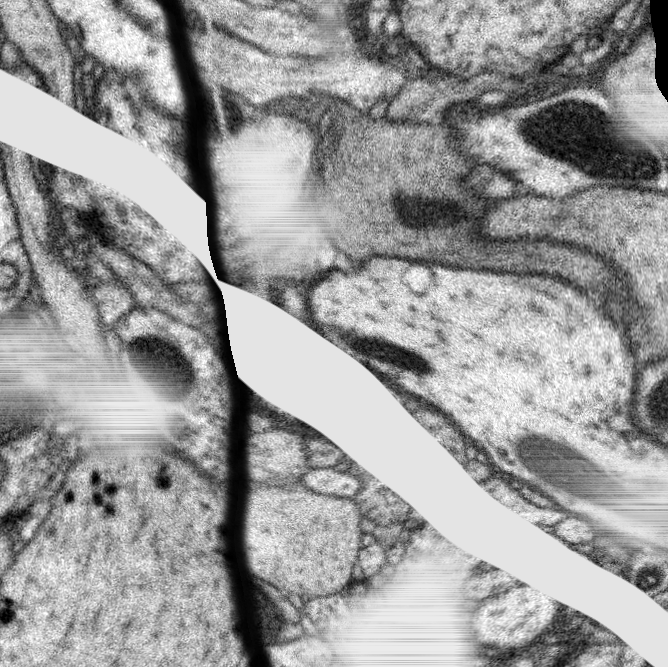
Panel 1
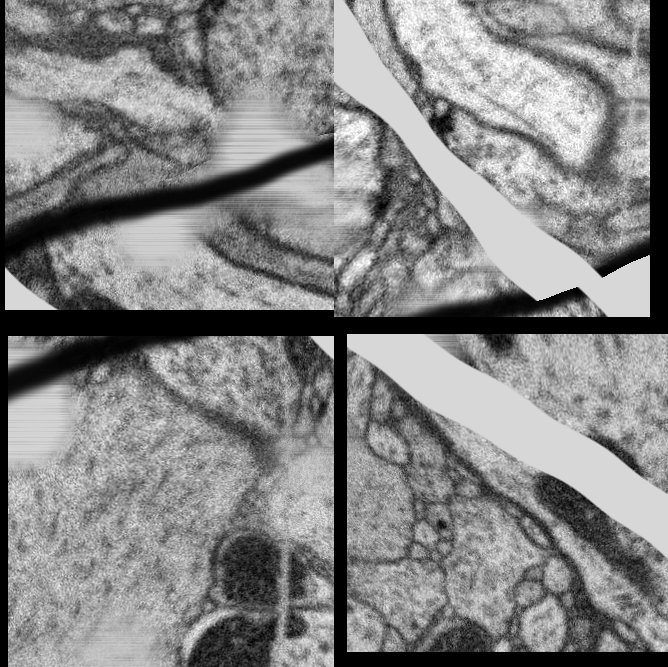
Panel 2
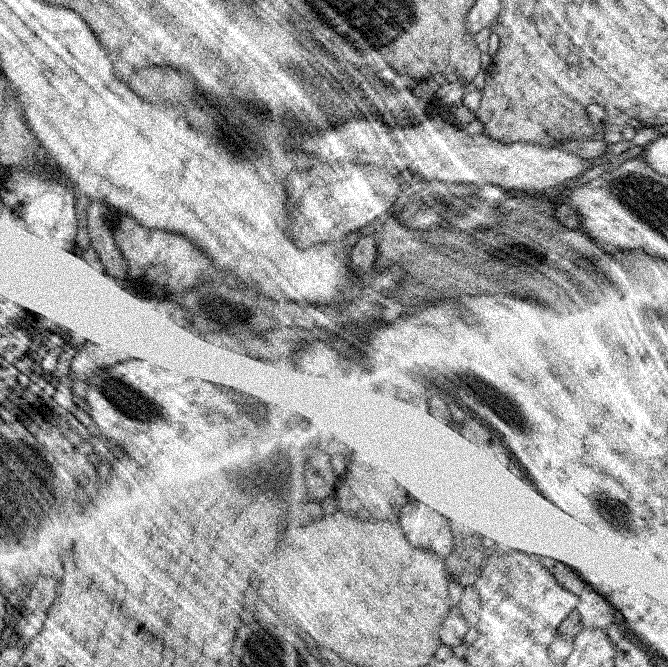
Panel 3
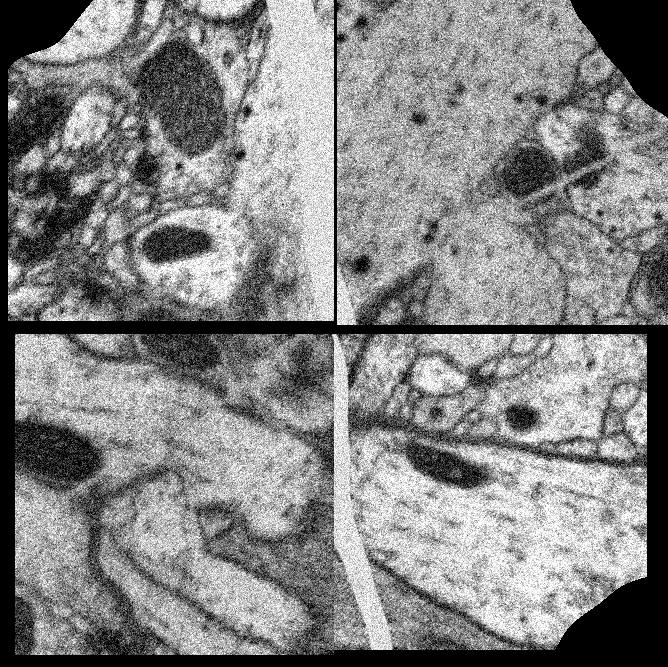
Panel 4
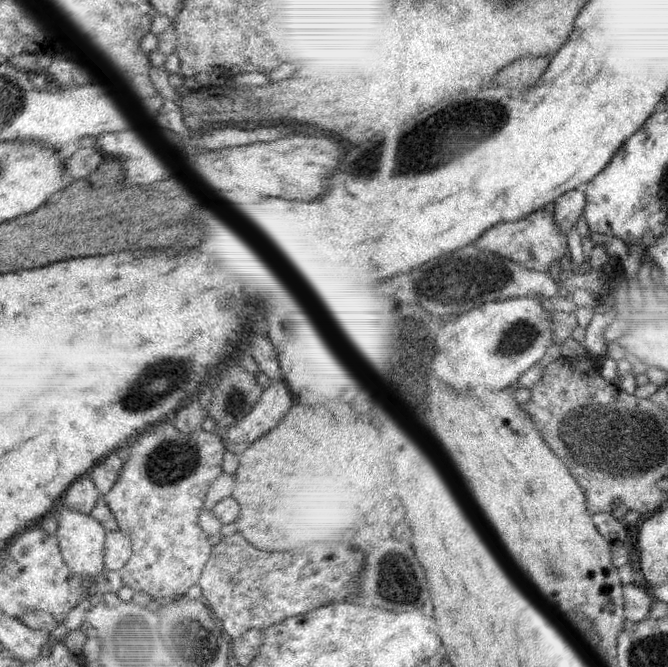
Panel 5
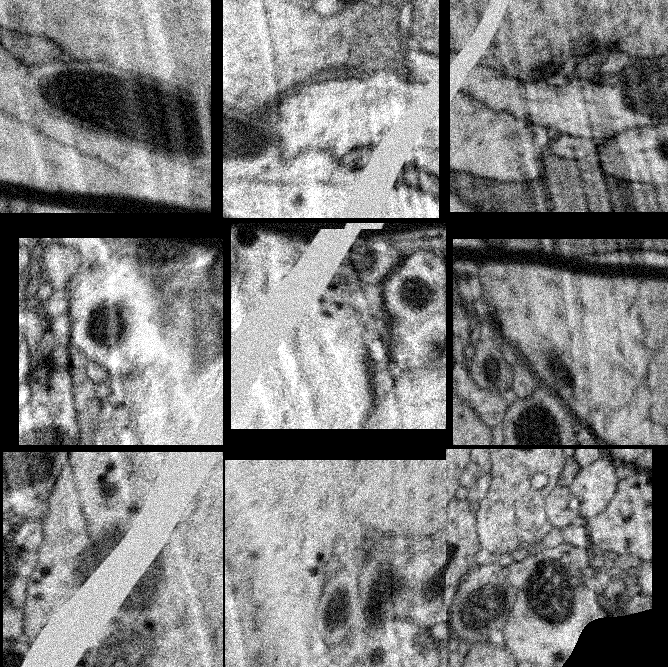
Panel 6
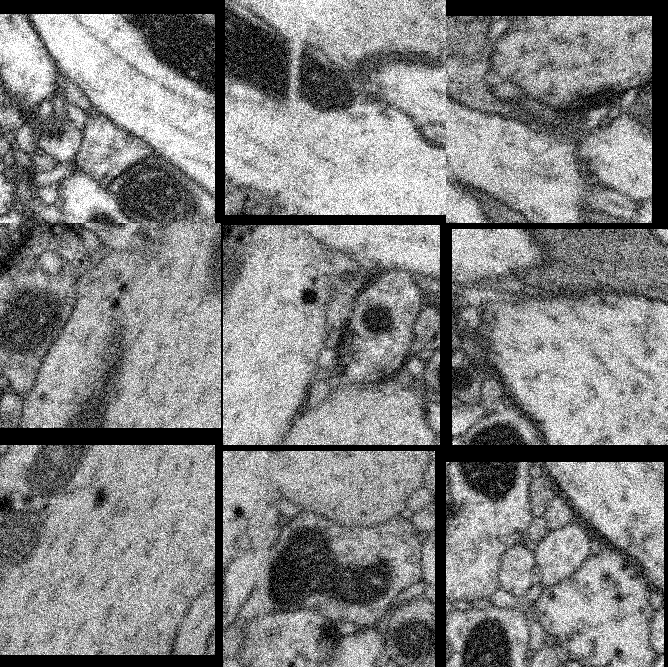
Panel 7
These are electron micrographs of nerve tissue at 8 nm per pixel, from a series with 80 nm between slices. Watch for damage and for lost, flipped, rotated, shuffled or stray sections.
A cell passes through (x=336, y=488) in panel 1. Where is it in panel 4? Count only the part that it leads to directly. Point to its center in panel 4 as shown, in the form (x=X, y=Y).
(x=435, y=376)

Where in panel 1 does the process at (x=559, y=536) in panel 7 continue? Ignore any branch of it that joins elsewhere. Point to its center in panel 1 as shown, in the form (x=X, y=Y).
(x=517, y=617)

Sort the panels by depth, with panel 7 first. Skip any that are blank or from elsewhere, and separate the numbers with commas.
7, 6, 5, 4, 3, 2, 1

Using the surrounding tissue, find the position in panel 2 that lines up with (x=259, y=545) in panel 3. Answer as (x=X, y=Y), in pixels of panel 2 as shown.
(x=260, y=472)

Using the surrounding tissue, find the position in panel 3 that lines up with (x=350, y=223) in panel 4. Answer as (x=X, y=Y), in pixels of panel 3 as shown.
(x=224, y=496)

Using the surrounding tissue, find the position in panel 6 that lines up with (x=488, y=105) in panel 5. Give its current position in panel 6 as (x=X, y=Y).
(x=80, y=80)

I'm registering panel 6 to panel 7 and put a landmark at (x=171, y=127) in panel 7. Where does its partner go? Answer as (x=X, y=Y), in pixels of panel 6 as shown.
(x=97, y=183)

